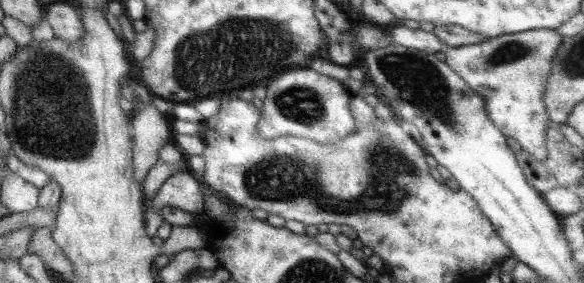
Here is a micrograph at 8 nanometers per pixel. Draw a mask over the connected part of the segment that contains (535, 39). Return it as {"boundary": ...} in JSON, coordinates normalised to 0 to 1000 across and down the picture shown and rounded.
{"boundary":[[[918,99],[897,113],[860,120],[820,155],[760,170],[760,219],[805,314],[829,350],[836,417],[868,488],[887,502],[894,530],[918,565],[935,562],[935,456],[938,403],[932,375],[935,265],[943,212],[959,166],[961,127],[950,106]]]}

